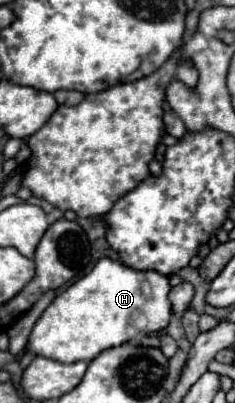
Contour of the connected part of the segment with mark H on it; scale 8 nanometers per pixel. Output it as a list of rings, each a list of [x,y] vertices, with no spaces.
[[[101,258],[89,274],[65,288],[35,322],[27,348],[57,362],[91,362],[101,350],[121,346],[137,334],[153,334],[171,320],[171,284],[155,270],[135,270],[113,258]]]

